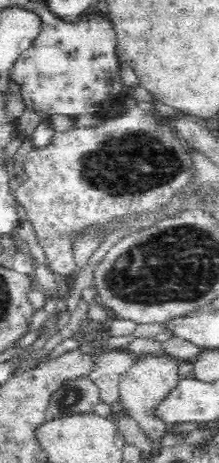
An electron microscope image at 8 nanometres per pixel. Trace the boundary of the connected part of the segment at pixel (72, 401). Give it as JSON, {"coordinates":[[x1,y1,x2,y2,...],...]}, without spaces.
{"coordinates":[[89,376,71,378,52,394,47,415,49,418,58,418,90,413,97,403,100,403,99,388]]}

